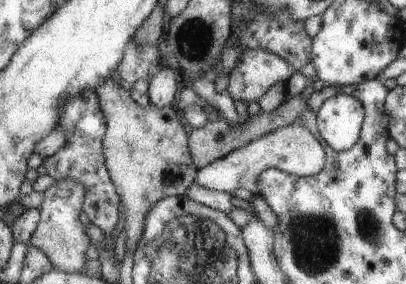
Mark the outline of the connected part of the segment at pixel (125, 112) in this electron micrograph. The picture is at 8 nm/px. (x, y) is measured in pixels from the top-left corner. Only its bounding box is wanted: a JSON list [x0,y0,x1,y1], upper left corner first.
[94,77,197,252]

